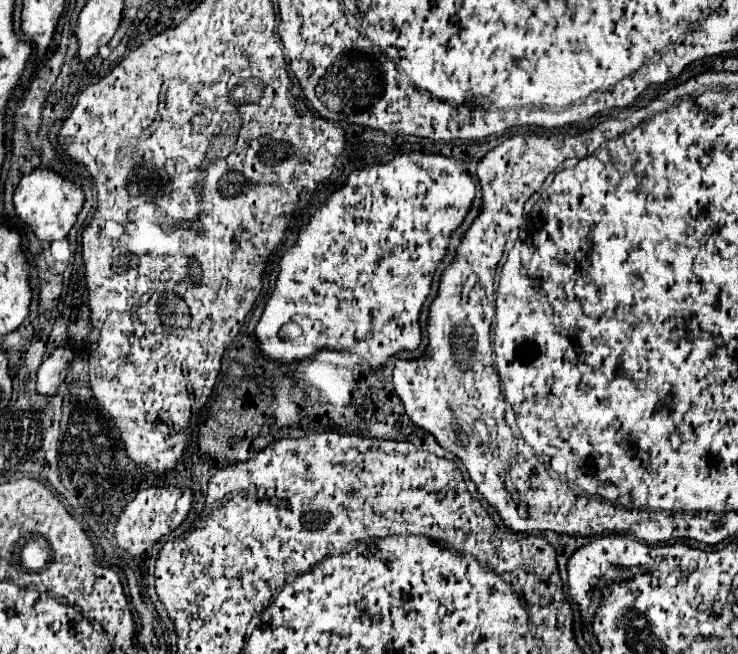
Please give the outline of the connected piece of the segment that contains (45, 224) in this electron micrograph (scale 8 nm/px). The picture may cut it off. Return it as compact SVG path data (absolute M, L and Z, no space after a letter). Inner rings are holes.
M38 167L30 175L24 175L14 191L14 209L20 221L34 229L34 235L42 243L52 243L68 235L76 217L84 205L84 193L78 185L64 181L50 167Z

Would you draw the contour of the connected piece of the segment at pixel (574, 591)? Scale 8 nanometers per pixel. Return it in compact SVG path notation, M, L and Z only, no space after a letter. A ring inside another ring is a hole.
M598 537L582 545L568 559L569 593L578 605L584 623L589 616L589 593L592 585L596 585L596 577L604 575L610 565L620 565L624 561L624 549L620 545L628 545L624 537Z

